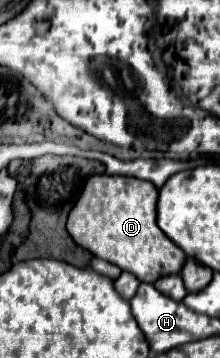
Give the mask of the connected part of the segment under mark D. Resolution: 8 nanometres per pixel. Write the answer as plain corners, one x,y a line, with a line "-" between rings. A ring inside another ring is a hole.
107,174
91,176
69,212
67,232
81,248
135,274
141,282
155,282
159,276
179,274
187,256
157,226
157,196
157,188
147,184
147,180

